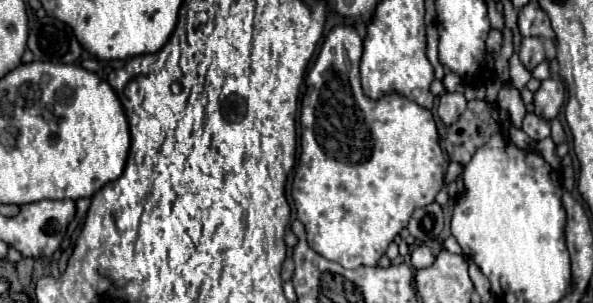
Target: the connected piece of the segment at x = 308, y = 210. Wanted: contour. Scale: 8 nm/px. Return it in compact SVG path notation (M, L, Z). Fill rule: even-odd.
M334 26L330 30L330 34L324 38L324 44L316 56L314 66L310 68L308 76L306 76L306 92L302 96L302 108L300 108L300 128L302 128L302 136L300 136L300 156L298 156L298 166L294 172L294 182L292 182L292 200L296 206L296 214L298 220L304 224L306 234L308 234L308 244L322 254L328 260L334 260L338 264L342 264L344 268L358 268L358 266L376 266L380 256L386 252L388 244L400 234L402 228L406 228L412 212L416 208L428 206L434 202L438 190L444 186L444 154L442 148L438 144L438 130L436 130L436 122L432 118L432 112L414 104L412 100L406 100L404 96L398 94L388 94L380 100L370 100L360 86L360 58L362 58L362 38L358 34L358 30L354 26Z

